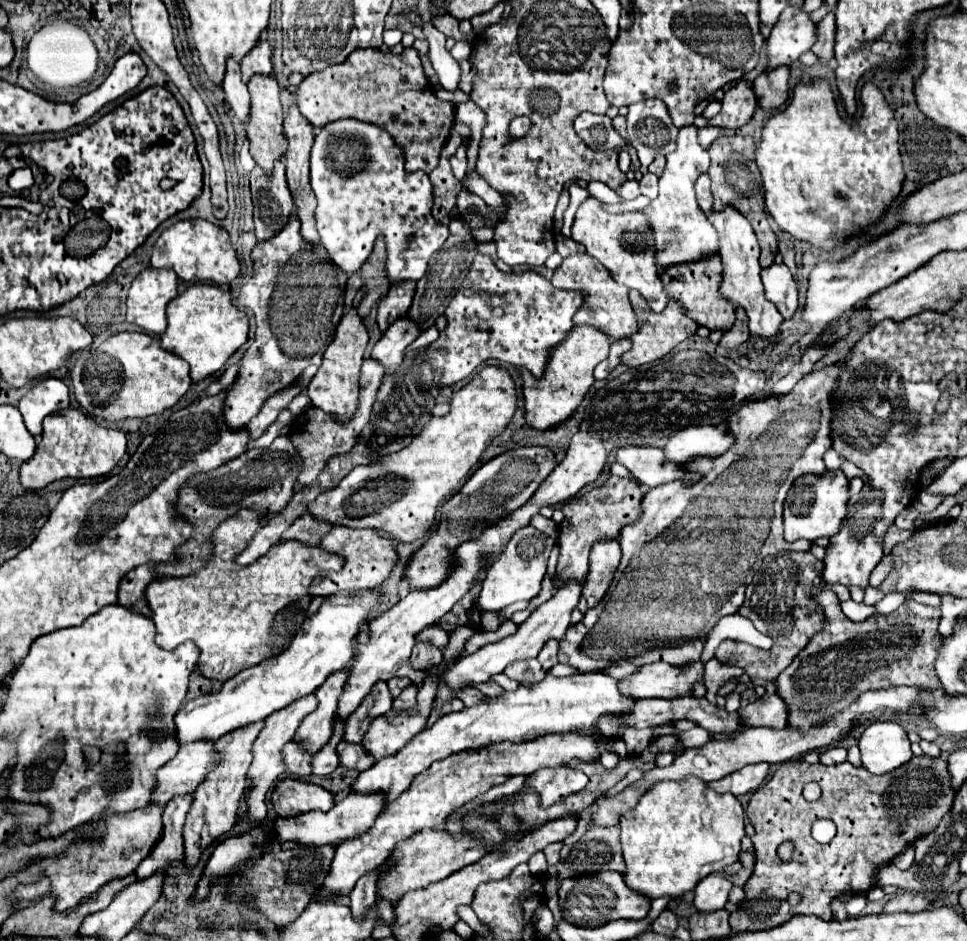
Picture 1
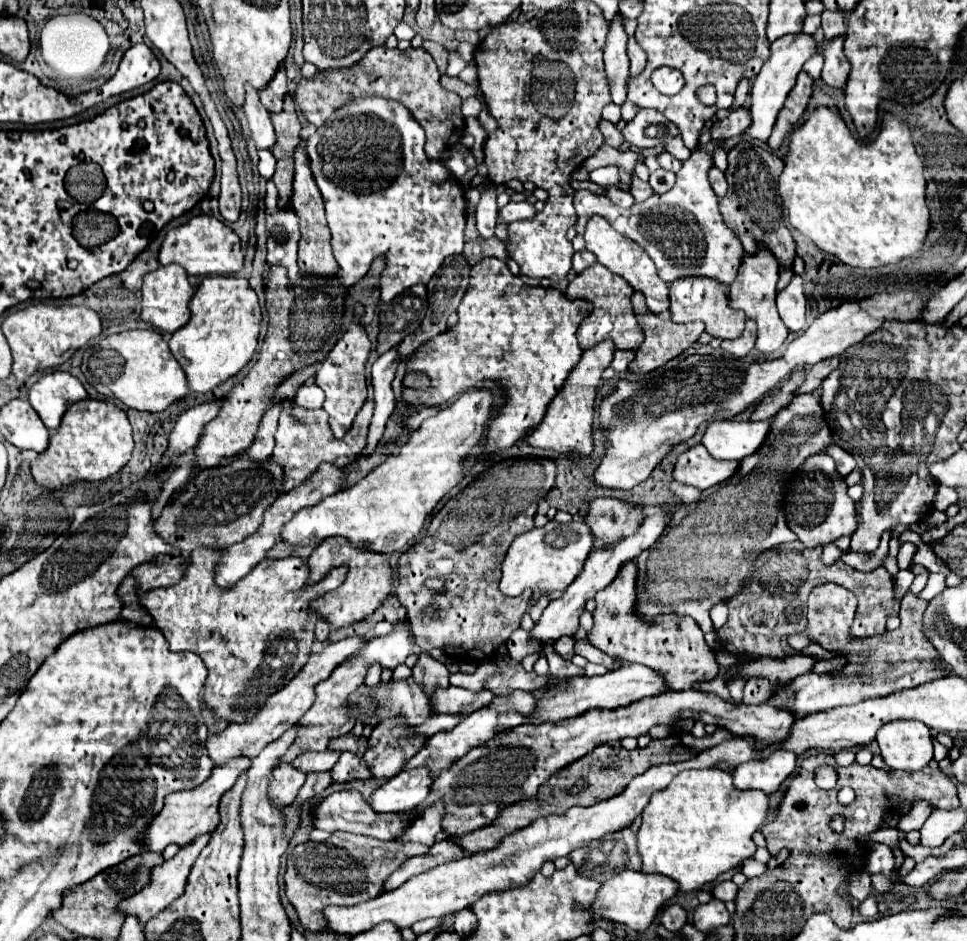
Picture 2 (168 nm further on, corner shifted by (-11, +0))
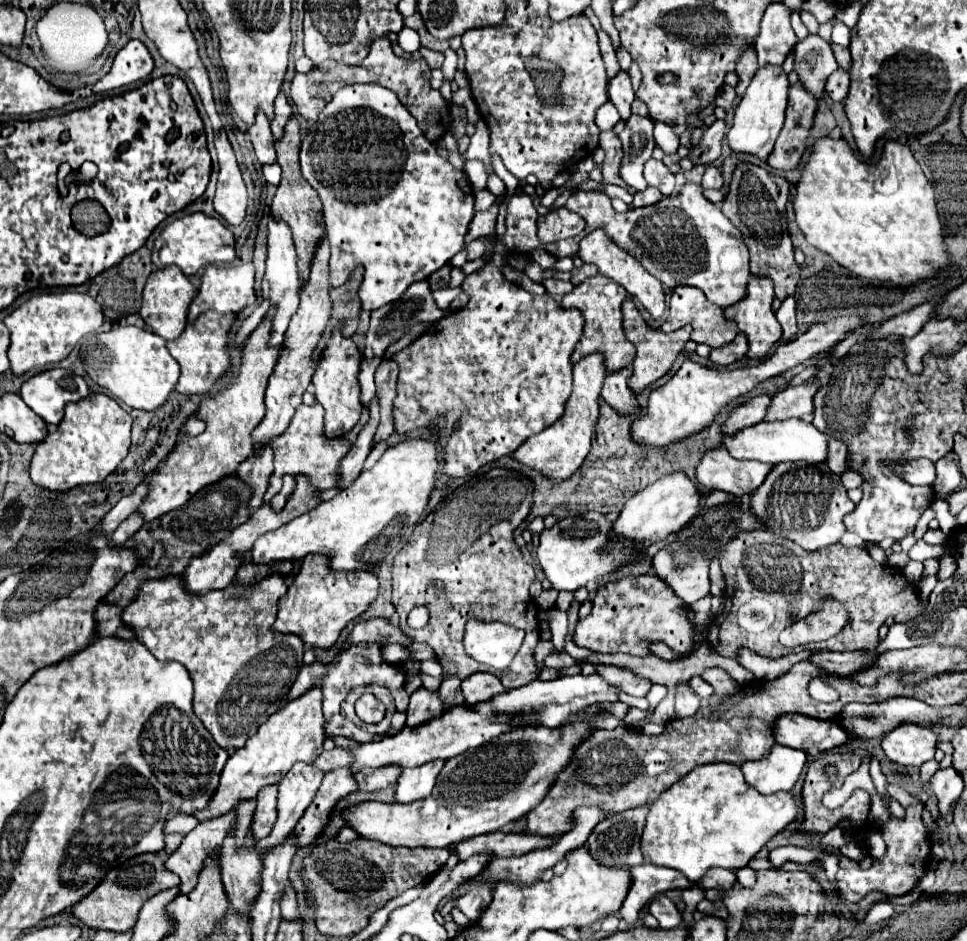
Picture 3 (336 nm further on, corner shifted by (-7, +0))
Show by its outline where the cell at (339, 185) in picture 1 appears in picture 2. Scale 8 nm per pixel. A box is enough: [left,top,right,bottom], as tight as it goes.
[308,97,466,301]

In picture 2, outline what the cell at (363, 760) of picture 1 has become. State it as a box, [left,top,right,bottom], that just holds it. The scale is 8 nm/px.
[332,751,372,781]

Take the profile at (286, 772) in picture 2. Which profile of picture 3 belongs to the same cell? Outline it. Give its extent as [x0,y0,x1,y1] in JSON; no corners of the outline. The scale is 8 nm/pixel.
[250,785,276,839]

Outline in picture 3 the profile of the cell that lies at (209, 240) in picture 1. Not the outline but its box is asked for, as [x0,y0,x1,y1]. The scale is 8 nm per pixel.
[152,213,236,277]

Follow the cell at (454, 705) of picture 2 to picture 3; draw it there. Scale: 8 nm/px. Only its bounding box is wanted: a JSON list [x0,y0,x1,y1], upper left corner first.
[462,673,504,703]

